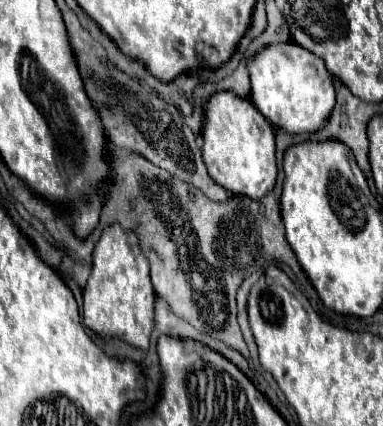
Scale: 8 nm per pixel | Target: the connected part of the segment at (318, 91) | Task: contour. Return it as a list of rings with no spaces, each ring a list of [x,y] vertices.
[[[288,41],[268,45],[260,49],[246,63],[246,67],[252,85],[250,101],[274,127],[280,127],[288,133],[312,133],[322,127],[330,117],[336,103],[332,75],[326,71],[324,61],[320,57],[306,51],[298,43]]]

